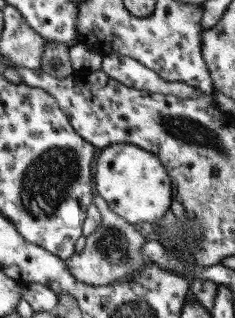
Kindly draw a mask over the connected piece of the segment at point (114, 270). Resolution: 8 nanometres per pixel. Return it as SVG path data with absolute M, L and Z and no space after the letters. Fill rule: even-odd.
M95 192L92 195L92 204L100 211L99 229L85 237L84 247L80 253L72 253L68 259L64 259L66 269L76 281L88 283L94 287L126 281L138 275L147 263L142 257L140 247L144 245L148 237L143 237L131 223L110 210L106 202Z

